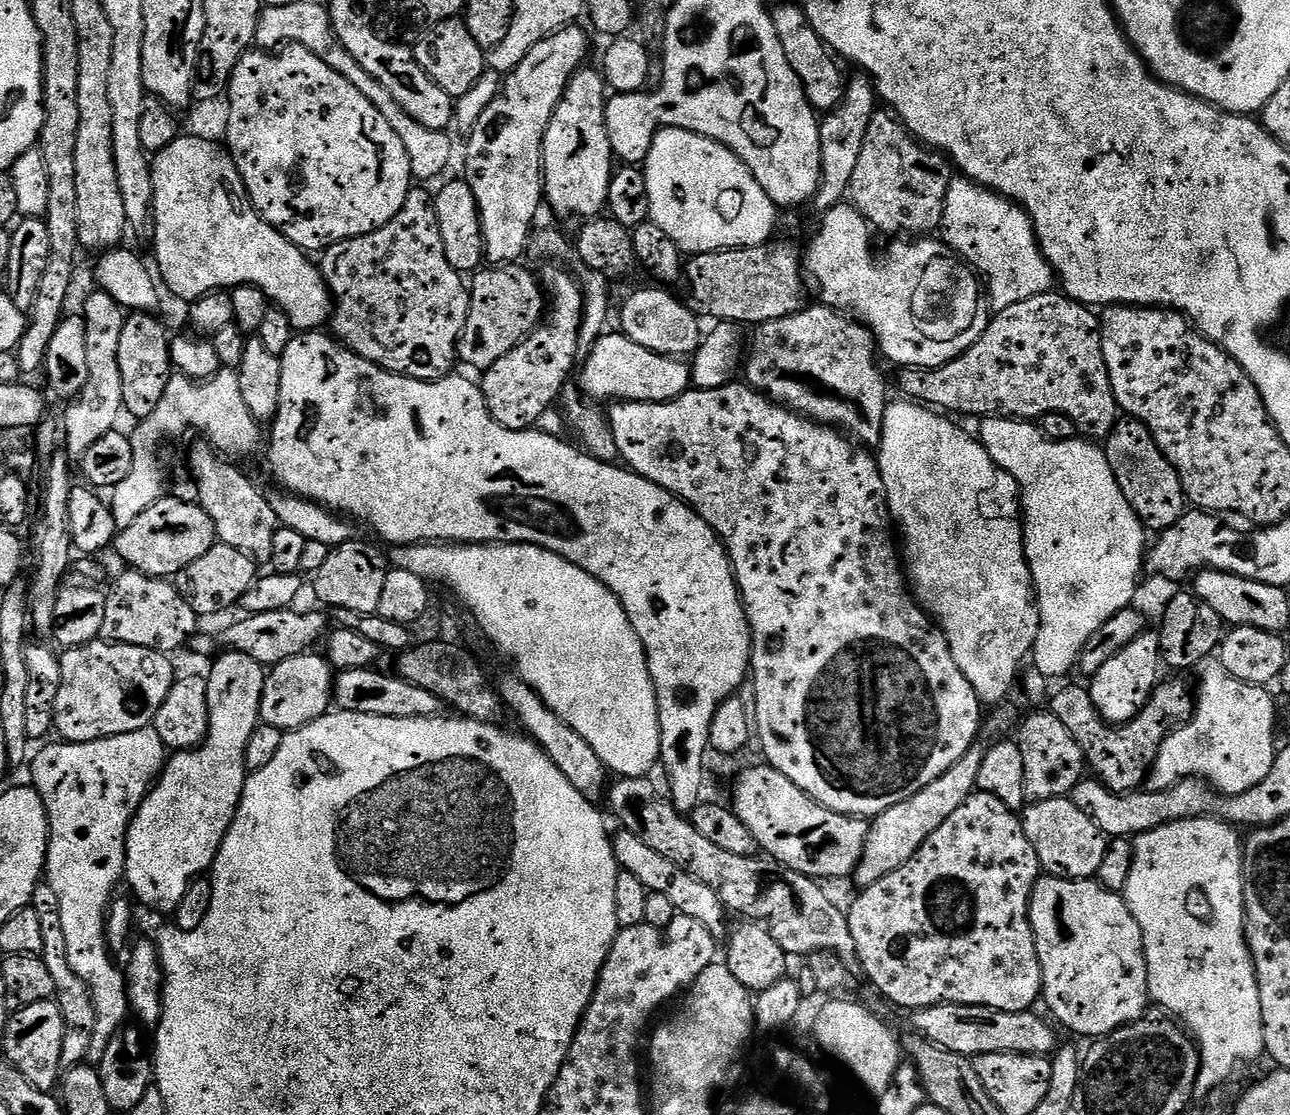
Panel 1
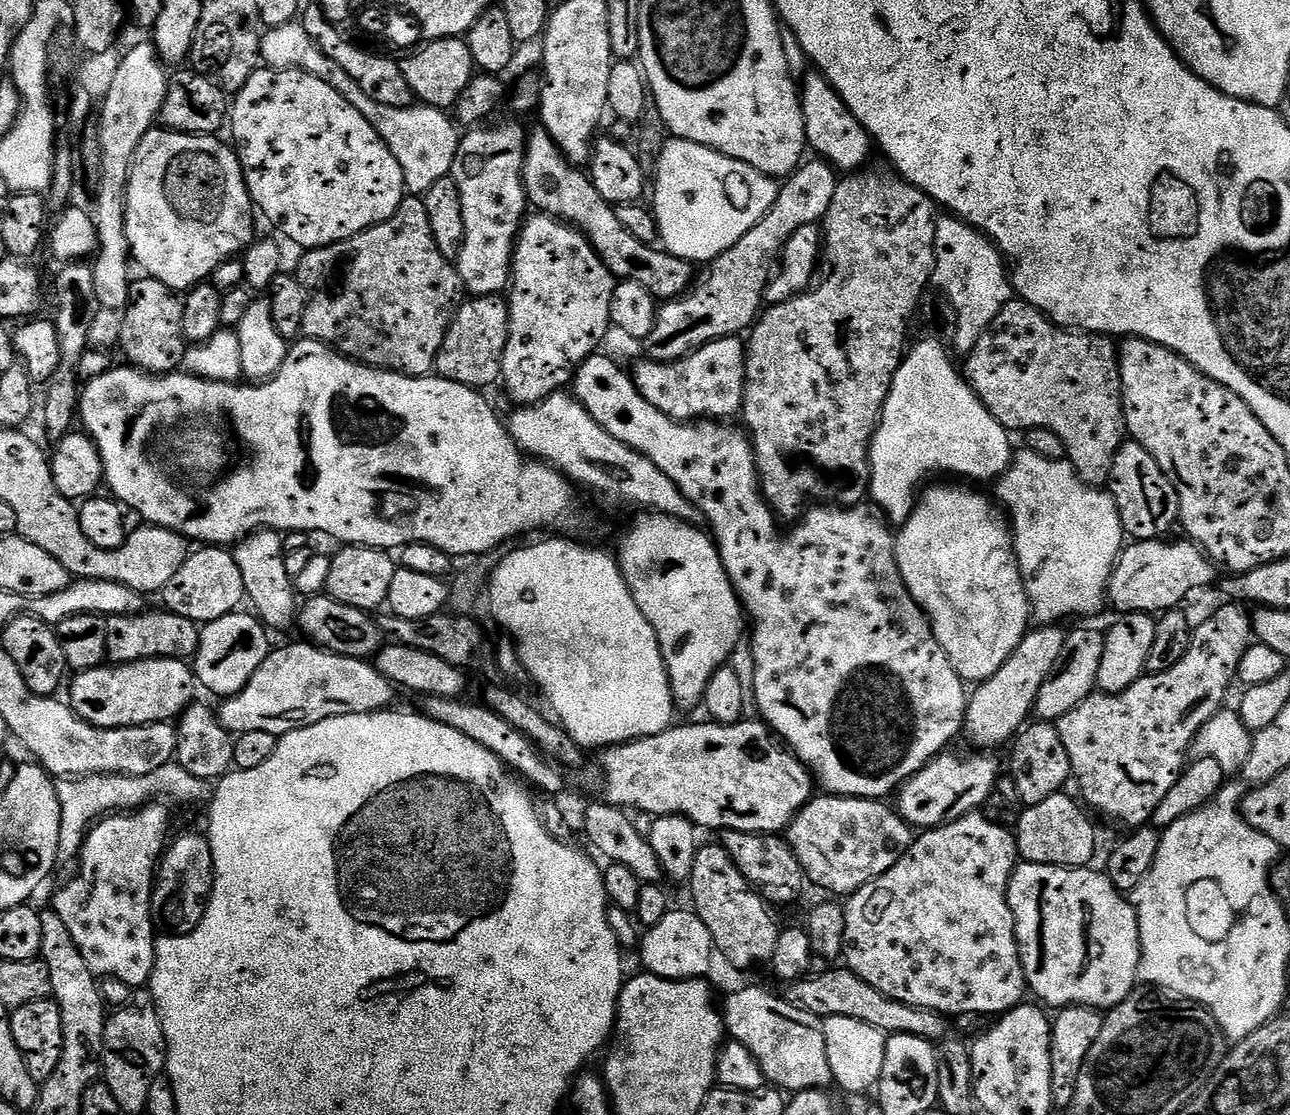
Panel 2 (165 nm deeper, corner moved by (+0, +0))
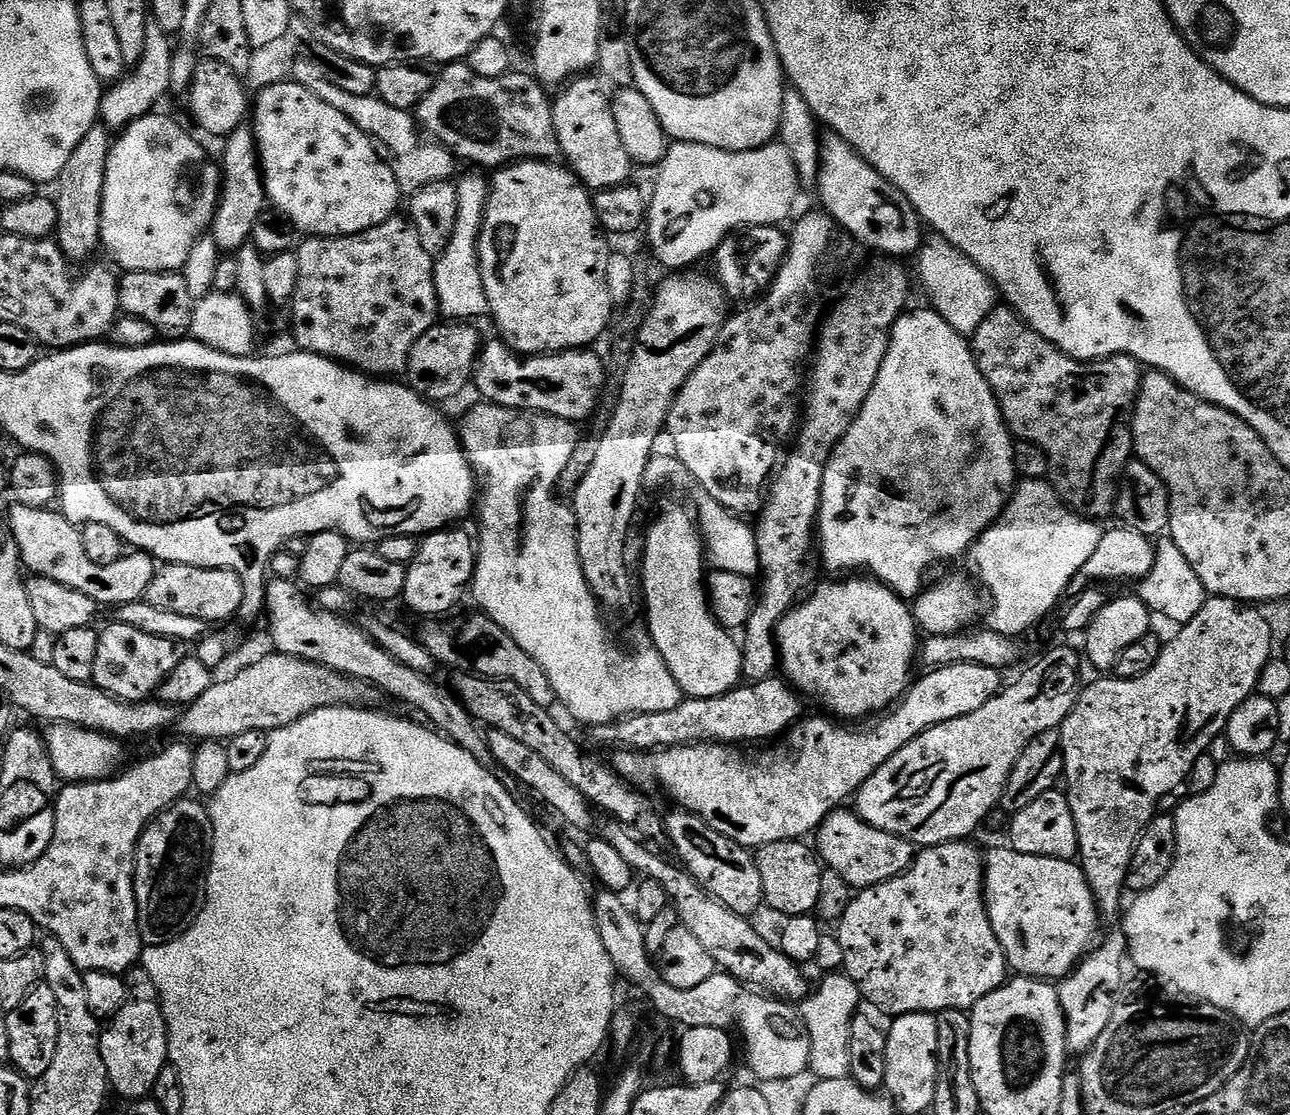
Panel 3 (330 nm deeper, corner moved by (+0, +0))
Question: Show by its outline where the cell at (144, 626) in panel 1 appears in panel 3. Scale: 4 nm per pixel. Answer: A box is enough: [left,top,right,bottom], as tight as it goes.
[91,622,182,700]

